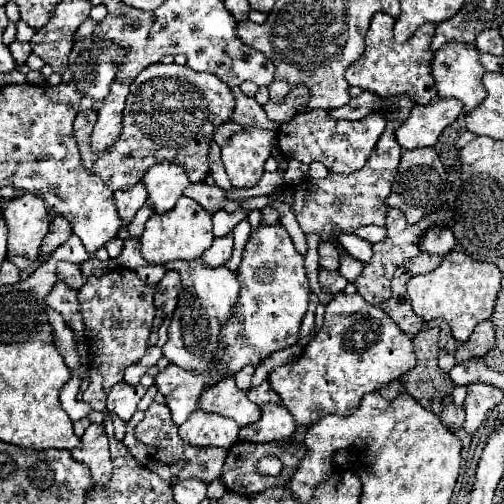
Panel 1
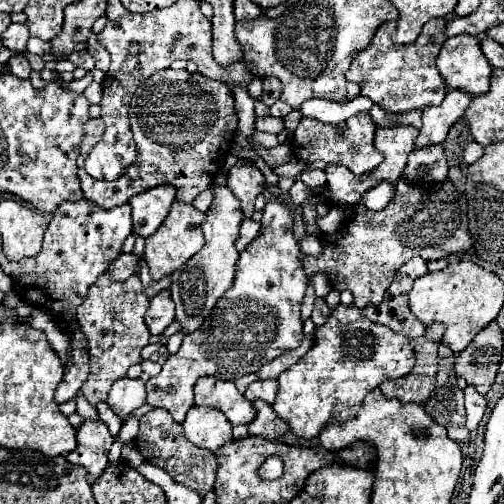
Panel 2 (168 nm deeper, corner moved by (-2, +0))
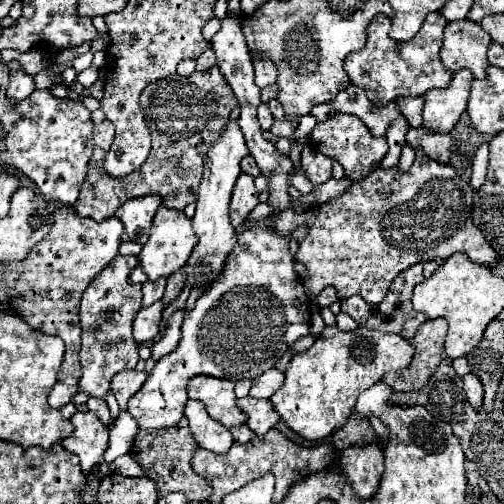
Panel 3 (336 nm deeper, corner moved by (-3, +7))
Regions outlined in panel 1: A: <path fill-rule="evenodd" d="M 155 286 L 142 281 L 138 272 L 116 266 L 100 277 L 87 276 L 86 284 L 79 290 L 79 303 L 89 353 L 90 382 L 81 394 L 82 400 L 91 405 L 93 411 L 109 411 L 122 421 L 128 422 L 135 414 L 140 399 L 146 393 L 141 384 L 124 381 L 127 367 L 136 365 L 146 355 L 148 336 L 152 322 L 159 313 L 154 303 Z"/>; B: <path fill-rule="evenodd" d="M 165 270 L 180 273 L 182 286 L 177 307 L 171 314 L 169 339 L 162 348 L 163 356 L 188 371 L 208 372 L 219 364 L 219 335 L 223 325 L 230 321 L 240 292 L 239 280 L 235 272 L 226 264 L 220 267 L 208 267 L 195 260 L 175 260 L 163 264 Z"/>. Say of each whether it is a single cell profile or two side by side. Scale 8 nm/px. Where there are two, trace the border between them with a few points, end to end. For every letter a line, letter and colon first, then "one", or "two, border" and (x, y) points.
A: two, border (122, 380), (109, 391), (106, 398), (107, 409)
B: one

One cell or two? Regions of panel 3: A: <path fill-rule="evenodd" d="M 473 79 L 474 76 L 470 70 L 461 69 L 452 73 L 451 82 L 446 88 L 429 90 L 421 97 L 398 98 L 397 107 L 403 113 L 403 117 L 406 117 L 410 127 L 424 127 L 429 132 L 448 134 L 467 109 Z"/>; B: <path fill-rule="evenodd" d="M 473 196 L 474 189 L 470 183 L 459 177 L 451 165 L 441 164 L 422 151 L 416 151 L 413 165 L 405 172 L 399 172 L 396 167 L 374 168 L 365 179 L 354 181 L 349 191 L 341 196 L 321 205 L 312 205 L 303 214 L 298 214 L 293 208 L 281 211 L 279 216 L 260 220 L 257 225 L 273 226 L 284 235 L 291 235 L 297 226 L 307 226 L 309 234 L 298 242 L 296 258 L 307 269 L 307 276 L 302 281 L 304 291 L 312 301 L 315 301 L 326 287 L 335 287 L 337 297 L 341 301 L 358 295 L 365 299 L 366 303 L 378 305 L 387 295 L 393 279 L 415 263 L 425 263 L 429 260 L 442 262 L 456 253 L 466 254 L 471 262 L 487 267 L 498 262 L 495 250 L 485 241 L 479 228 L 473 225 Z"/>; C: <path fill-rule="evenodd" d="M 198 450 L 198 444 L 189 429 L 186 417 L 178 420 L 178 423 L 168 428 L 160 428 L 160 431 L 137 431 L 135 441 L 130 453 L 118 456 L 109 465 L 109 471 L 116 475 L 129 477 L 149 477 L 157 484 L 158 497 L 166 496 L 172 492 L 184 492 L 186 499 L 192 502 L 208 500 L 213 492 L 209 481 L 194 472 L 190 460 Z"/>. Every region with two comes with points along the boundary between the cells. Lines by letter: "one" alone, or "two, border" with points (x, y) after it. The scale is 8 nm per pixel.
A: two, border (424, 96), (421, 113), (422, 126)
B: one
C: two, border (130, 453), (146, 470), (147, 475)

